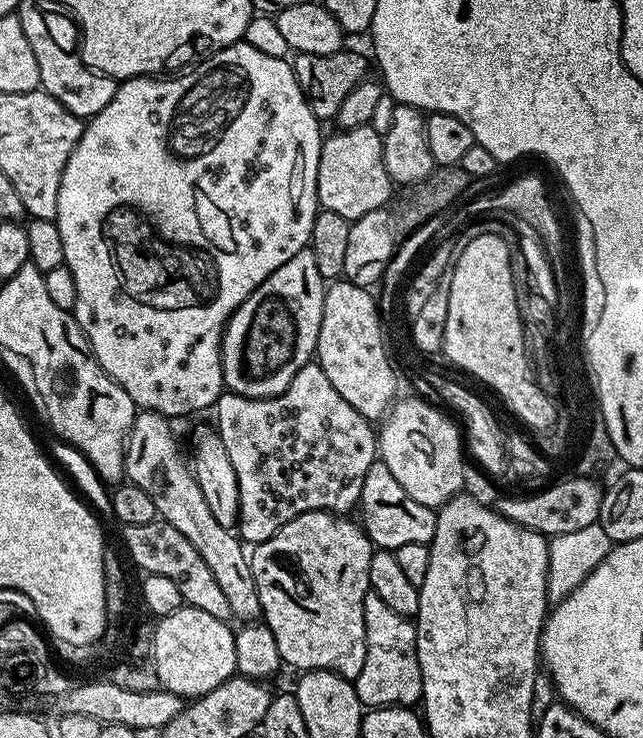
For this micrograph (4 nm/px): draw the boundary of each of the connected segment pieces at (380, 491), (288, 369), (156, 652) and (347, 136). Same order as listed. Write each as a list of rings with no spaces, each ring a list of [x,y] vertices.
[[[374,463],[366,470],[366,482],[362,482],[362,494],[358,505],[359,519],[369,540],[380,550],[394,550],[398,546],[410,546],[410,542],[431,544],[434,538],[436,512],[414,502],[406,490],[402,490],[398,478],[390,474],[389,468],[382,463]]]
[[[311,247],[298,250],[290,262],[278,266],[224,326],[220,357],[225,389],[251,400],[282,394],[294,382],[294,374],[315,357],[325,291],[326,281],[318,274]]]
[[[185,606],[174,614],[155,621],[152,638],[152,662],[160,679],[160,687],[185,698],[199,698],[237,675],[234,642],[236,634],[227,623],[206,610]]]
[[[363,124],[357,128],[345,128],[333,131],[333,136],[320,145],[320,161],[318,162],[318,186],[316,198],[319,207],[325,212],[342,214],[349,222],[362,218],[362,214],[370,214],[370,210],[385,207],[393,199],[394,185],[386,174],[384,161],[384,138],[379,131],[375,132],[372,124]]]

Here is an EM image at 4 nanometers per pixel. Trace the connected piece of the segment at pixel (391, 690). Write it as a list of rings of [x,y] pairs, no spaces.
[[[371,590],[362,606],[366,622],[366,662],[354,681],[356,693],[365,709],[416,706],[421,703],[422,674],[416,653],[416,626],[409,617],[395,613]]]

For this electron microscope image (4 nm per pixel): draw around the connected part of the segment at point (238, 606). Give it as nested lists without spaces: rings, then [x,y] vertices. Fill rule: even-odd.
[[[137,411],[128,439],[124,442],[124,476],[127,483],[142,486],[142,490],[150,494],[159,519],[170,522],[174,530],[190,538],[190,546],[202,554],[206,566],[210,566],[210,574],[214,574],[222,594],[226,594],[233,617],[241,616],[241,621],[251,621],[260,616],[260,603],[249,553],[239,535],[233,529],[224,528],[218,518],[210,514],[210,506],[206,506],[196,475],[192,473],[185,453],[184,456],[180,453],[180,444],[168,424],[171,424],[169,417],[162,414]]]

